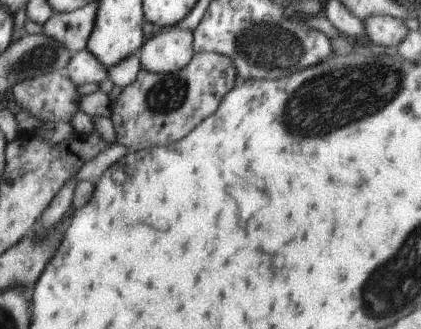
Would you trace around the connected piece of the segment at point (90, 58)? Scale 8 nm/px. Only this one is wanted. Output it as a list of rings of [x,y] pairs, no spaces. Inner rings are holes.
[[[87,49],[74,52],[64,72],[77,86],[83,83],[99,84],[108,77],[105,65],[101,65],[101,61]]]

